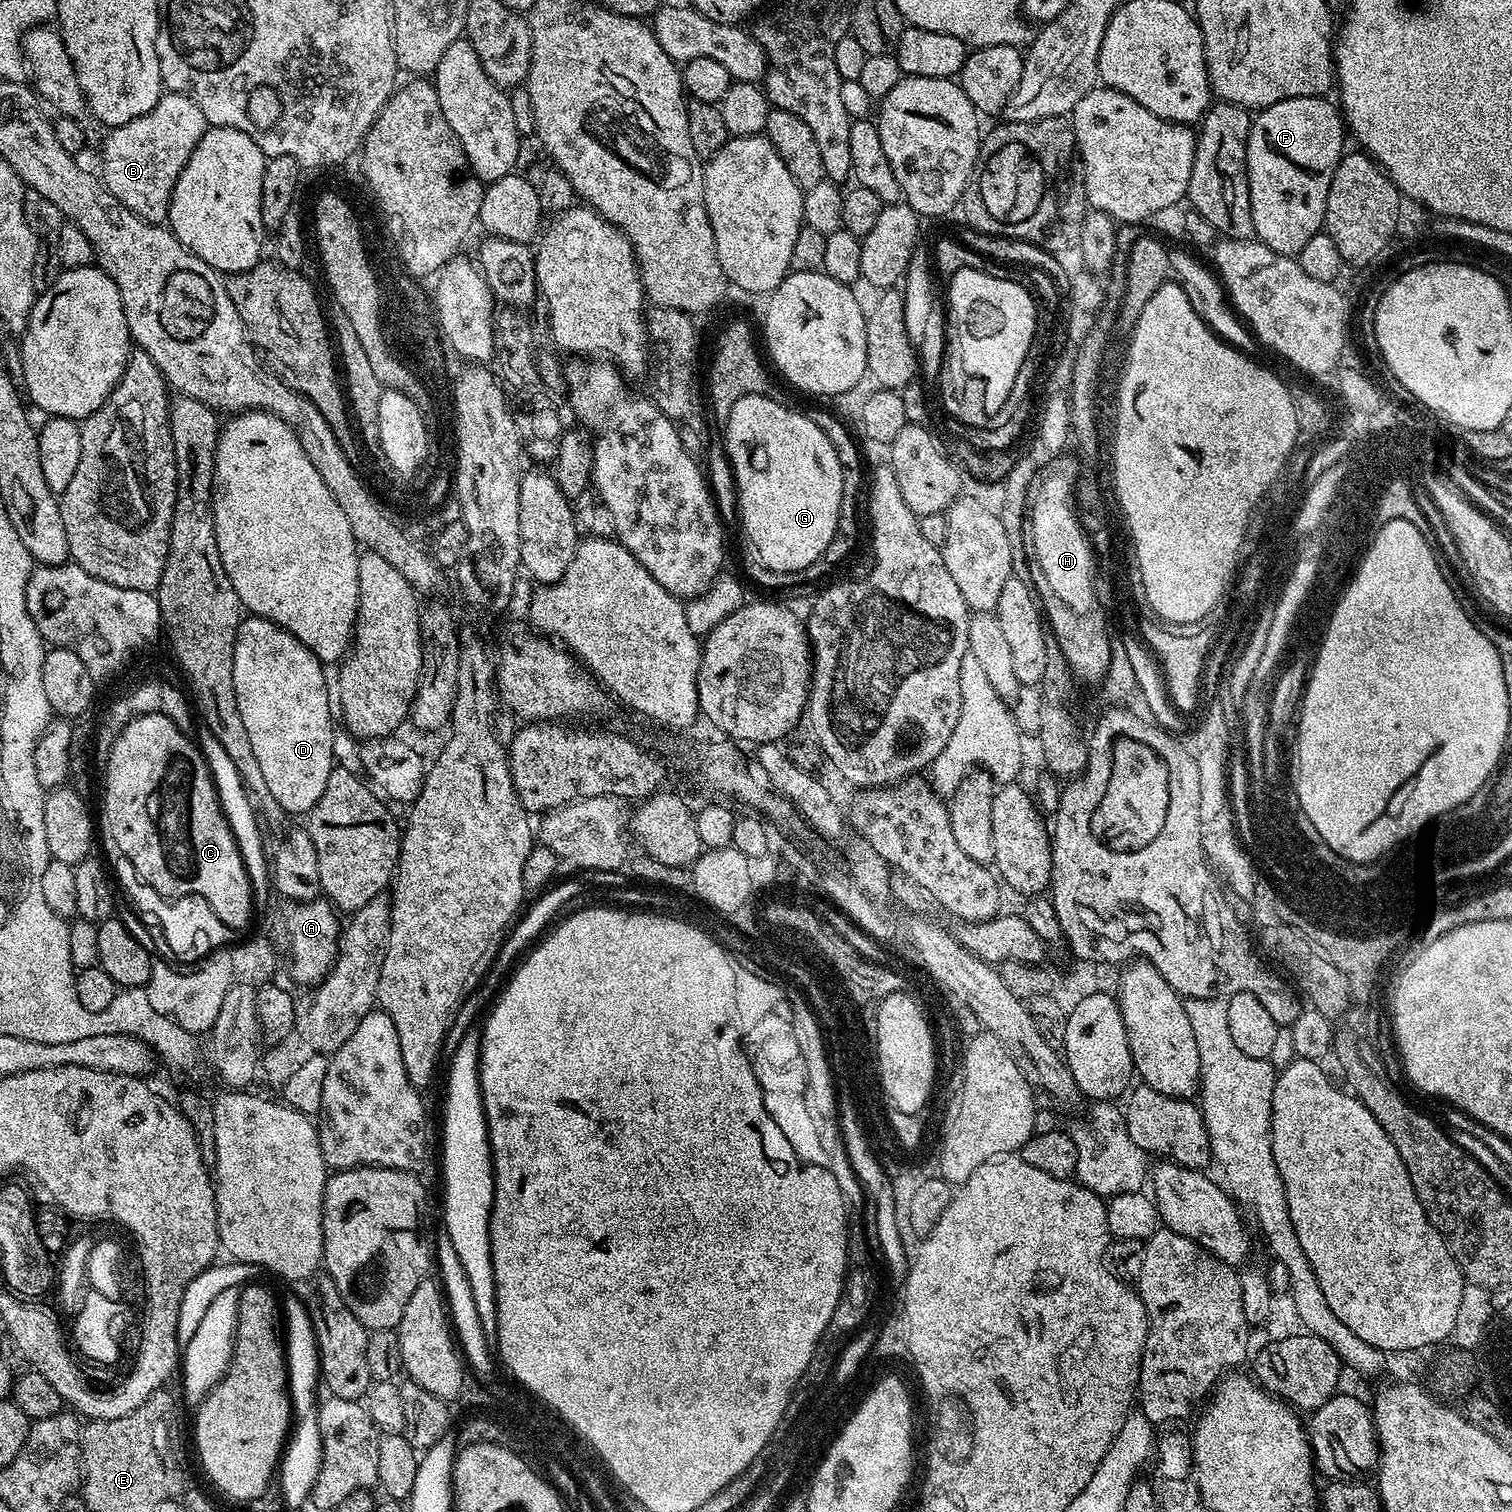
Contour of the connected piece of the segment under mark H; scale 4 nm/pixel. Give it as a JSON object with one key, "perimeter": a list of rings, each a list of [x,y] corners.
{"perimeter":[[[1064,454],[1064,464],[1060,464],[1060,468],[1052,472],[1052,480],[1040,488],[1040,500],[1036,500],[1036,532],[1030,536],[1030,548],[1040,548],[1040,560],[1044,560],[1044,572],[1048,572],[1052,588],[1056,588],[1064,601],[1072,604],[1072,608],[1085,609],[1098,592],[1094,587],[1094,578],[1092,582],[1094,548],[1082,527],[1077,501],[1074,499],[1077,473],[1073,457]]]}

